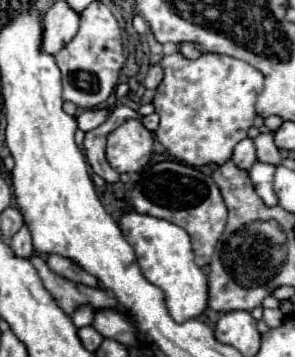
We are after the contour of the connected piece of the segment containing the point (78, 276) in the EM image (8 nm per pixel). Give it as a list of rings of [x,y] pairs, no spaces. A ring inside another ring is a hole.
[[[48,255],[48,257],[46,257],[46,263],[48,263],[48,267],[50,267],[56,275],[60,275],[60,277],[64,277],[64,279],[68,279],[68,281],[98,287],[98,279],[92,277],[92,275],[88,275],[82,267],[76,267],[76,263],[72,263],[70,259],[64,259],[64,257],[60,257],[60,255]]]

